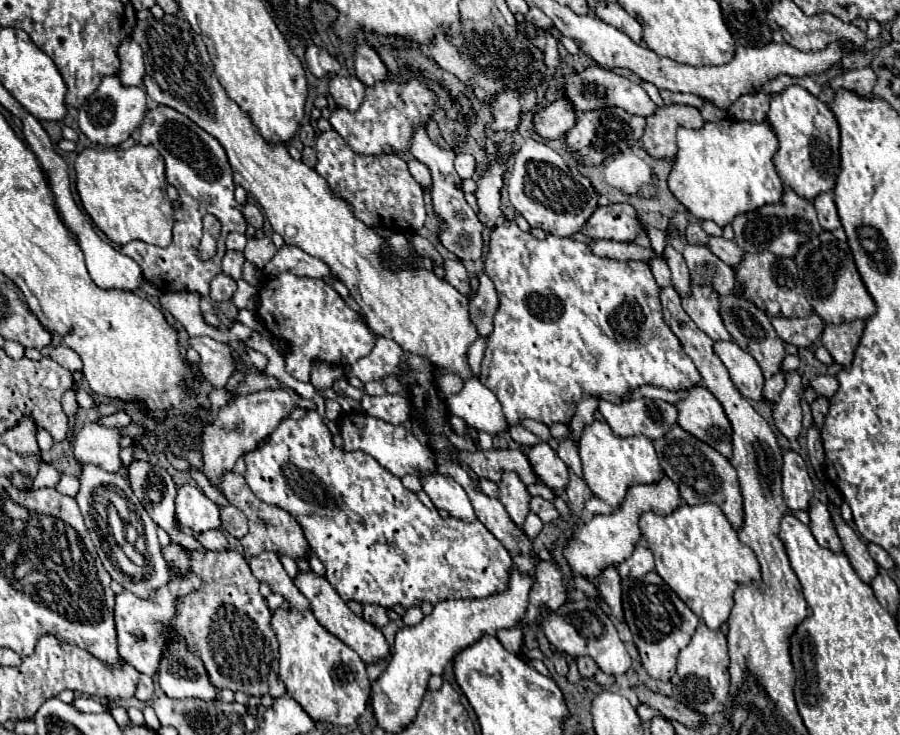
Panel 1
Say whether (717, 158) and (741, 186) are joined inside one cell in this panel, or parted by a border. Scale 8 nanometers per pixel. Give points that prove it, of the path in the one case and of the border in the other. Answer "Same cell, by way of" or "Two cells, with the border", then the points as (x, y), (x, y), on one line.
Same cell, by way of (725, 175)

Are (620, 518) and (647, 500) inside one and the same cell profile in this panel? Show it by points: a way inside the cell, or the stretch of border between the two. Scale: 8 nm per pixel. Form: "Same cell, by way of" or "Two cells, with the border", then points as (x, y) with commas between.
Same cell, by way of (633, 505)

